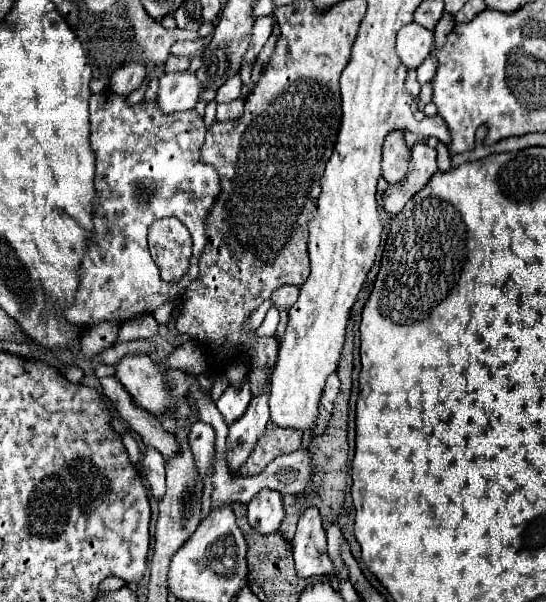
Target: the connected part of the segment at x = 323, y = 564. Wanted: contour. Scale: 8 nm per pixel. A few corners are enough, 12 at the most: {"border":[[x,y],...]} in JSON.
{"border":[[317,508],[303,512],[291,540],[301,578],[333,574]]}

